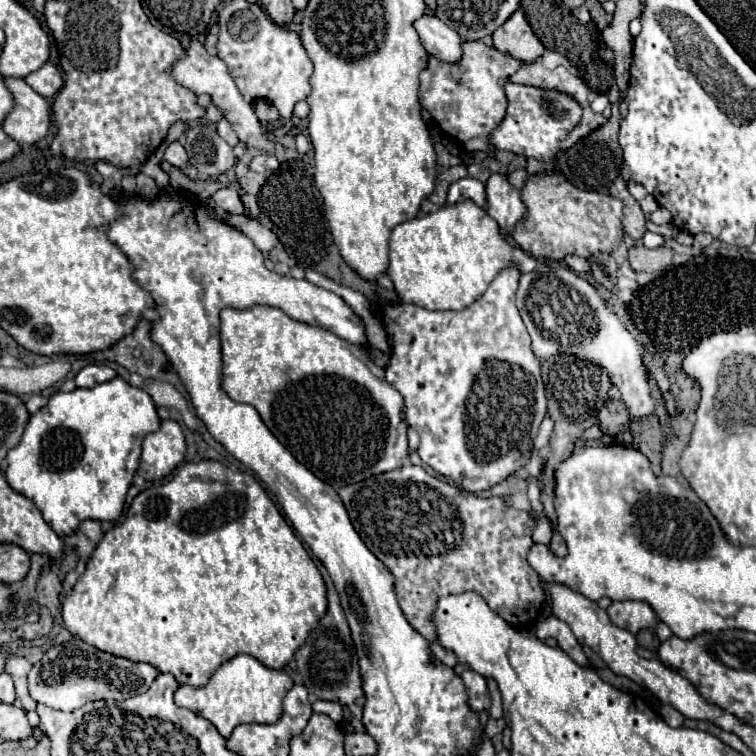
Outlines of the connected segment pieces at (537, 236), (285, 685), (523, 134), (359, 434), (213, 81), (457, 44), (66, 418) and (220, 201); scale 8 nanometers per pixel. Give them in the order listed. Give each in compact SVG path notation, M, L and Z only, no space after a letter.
M559 172L533 174L521 190L521 198L527 206L527 216L515 224L511 236L525 252L537 258L561 262L567 254L585 258L599 252L611 254L625 240L621 224L621 200L609 194L579 190Z
M239 654L217 668L209 684L203 688L179 686L175 692L175 704L189 708L197 716L215 724L223 738L229 738L239 724L273 724L283 714L283 698L293 688L293 680L283 670L271 670L257 658Z
M513 82L505 84L505 92L509 100L507 116L491 136L493 146L535 160L553 160L555 154L559 152L559 144L581 120L583 110L579 102L573 96L559 90L535 88Z
M253 306L247 310L233 310L233 308L225 308L221 310L221 348L223 348L223 388L229 394L231 400L235 402L245 402L257 408L259 416L263 418L265 426L273 432L273 436L301 462L305 464L305 468L309 468L319 480L325 480L329 486L333 486L335 490L339 490L341 486L347 484L355 484L361 482L369 476L377 476L395 468L403 466L403 458L407 456L407 422L403 416L405 404L403 404L403 396L385 380L385 370L379 368L367 350L341 340L339 336L335 336L333 332L325 330L325 328L317 328L305 322L297 322L293 318L289 318L283 310L279 308L271 308L271 306Z
M193 40L193 42L191 42L191 46L185 50L185 56L173 66L171 72L173 72L173 78L175 78L181 86L191 88L191 90L195 90L197 94L209 94L211 100L223 110L225 118L233 124L233 128L235 128L235 132L237 132L237 136L239 136L239 140L241 140L243 144L247 144L249 148L255 148L255 150L273 152L275 144L273 144L271 134L263 128L263 124L261 124L259 118L255 116L251 104L249 104L249 102L241 96L241 92L237 90L237 86L235 86L235 82L233 82L231 74L229 74L227 66L225 66L225 62L223 62L221 58L217 58L217 56L209 56L207 50L199 44L199 40Z
M423 14L413 22L419 40L423 48L445 60L445 62L457 62L461 58L461 38L459 34L449 28L443 20L439 20L435 14Z
M123 378L97 384L91 390L77 388L73 392L55 392L49 406L41 408L29 418L23 438L17 448L9 452L7 460L7 484L33 500L41 510L45 522L59 534L75 534L83 520L117 520L123 512L125 494L131 486L131 478L139 468L141 442L149 432L161 426L153 398L143 390L127 384Z
M231 186L219 189L211 198L229 214L245 214L245 206L241 202L241 196Z

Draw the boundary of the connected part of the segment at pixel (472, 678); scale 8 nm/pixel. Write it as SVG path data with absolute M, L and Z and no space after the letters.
M465 670L461 674L465 686L467 686L467 696L469 696L469 704L471 709L476 712L487 710L491 706L491 696L487 690L487 679L481 674L477 674L475 670Z

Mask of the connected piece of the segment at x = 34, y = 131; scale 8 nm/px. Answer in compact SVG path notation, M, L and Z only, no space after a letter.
M7 78L5 82L15 96L15 108L1 128L19 144L35 144L45 138L51 128L51 104L23 78Z

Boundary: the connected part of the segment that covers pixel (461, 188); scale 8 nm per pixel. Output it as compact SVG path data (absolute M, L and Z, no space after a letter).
M469 176L453 182L451 188L449 188L447 204L455 204L455 202L463 202L463 200L473 200L477 206L485 208L485 206L487 206L485 186L483 186L479 180L469 178Z

